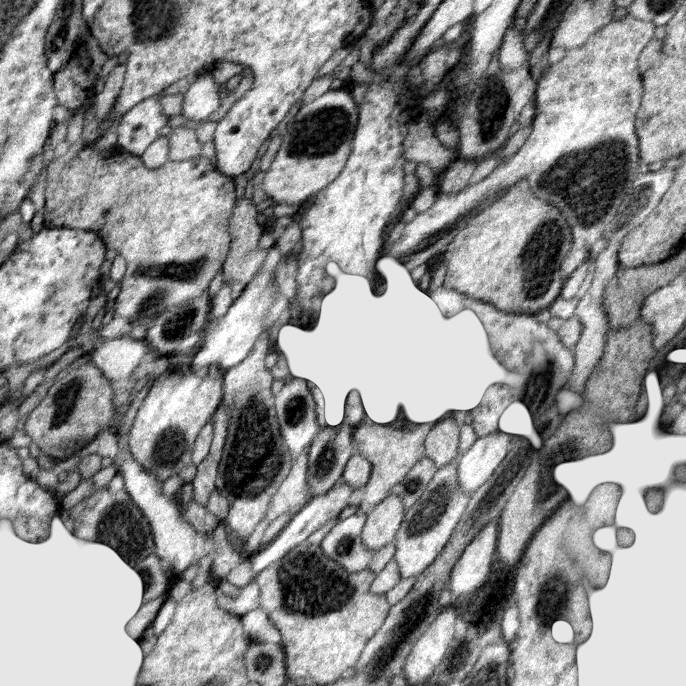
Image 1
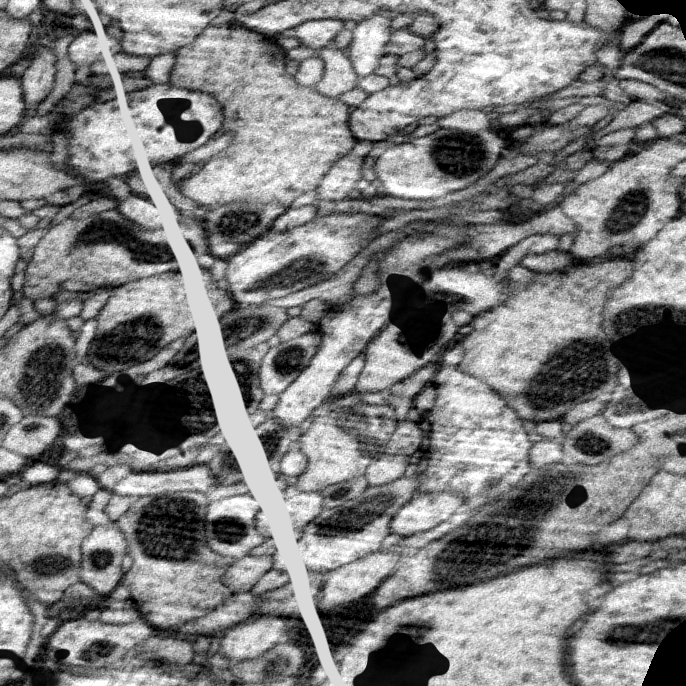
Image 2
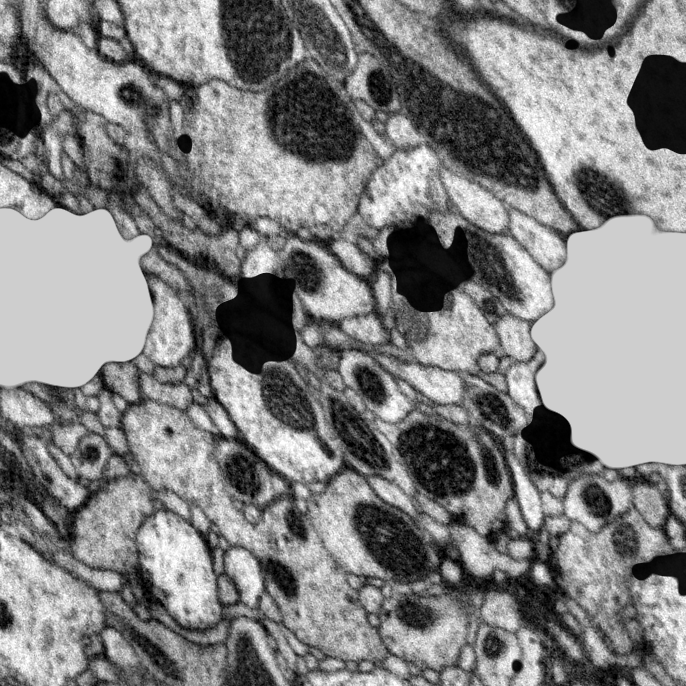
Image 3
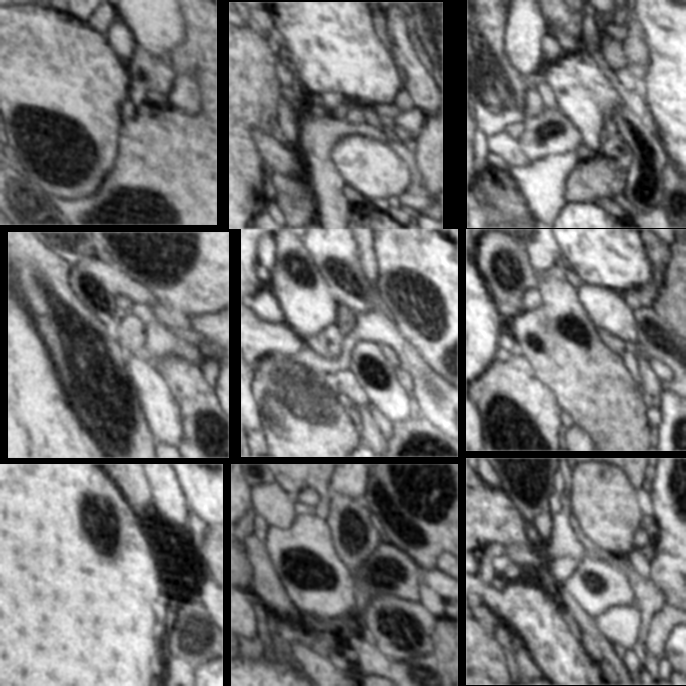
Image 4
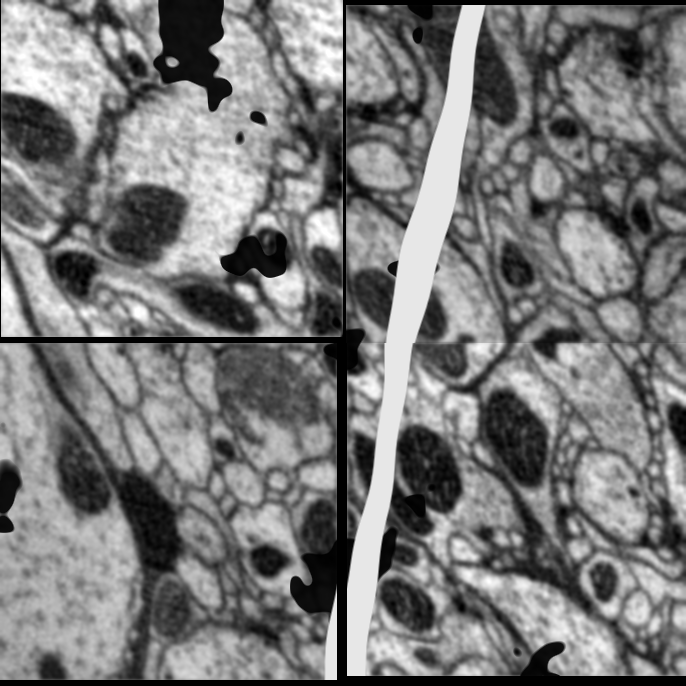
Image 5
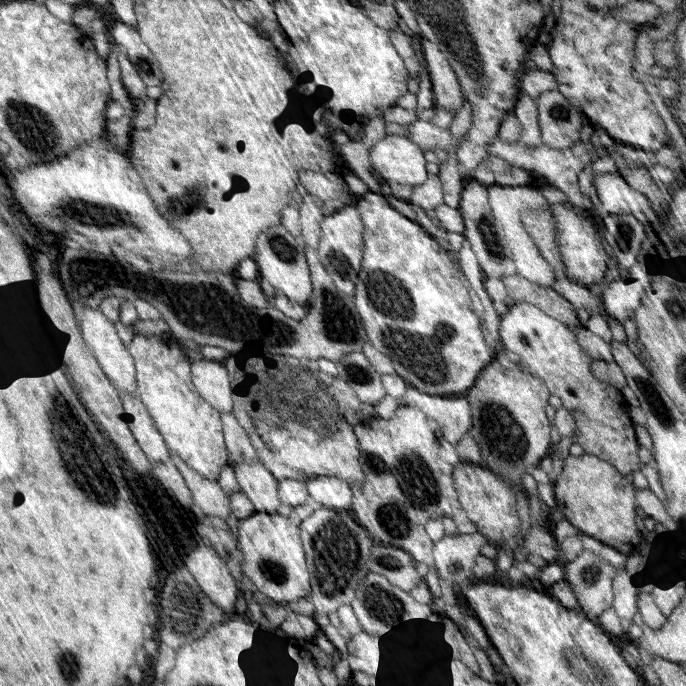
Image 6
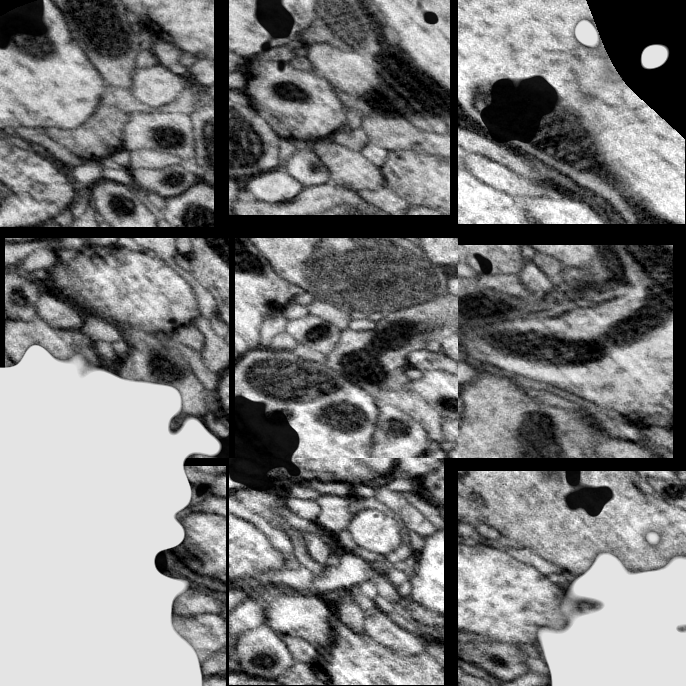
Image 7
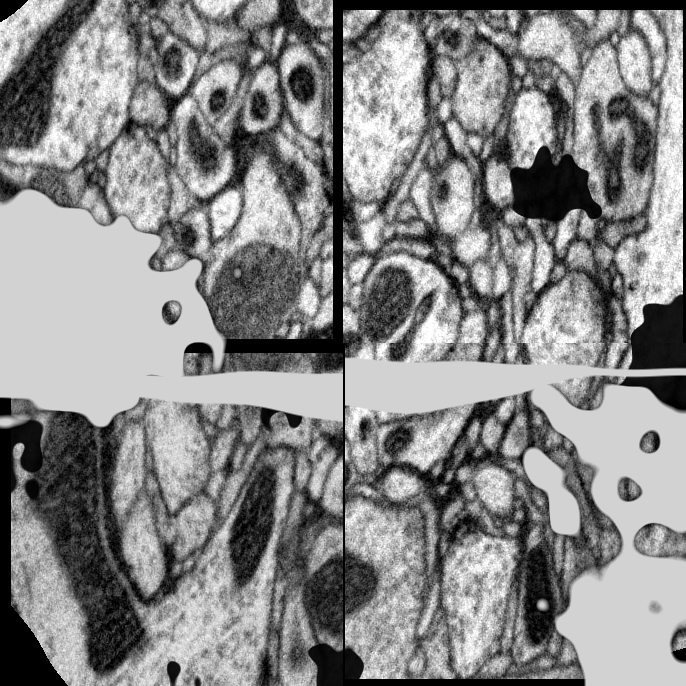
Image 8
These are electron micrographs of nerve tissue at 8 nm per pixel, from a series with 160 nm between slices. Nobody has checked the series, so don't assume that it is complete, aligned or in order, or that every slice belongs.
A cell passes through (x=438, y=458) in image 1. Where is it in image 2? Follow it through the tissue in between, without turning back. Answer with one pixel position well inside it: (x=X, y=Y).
(x=387, y=467)

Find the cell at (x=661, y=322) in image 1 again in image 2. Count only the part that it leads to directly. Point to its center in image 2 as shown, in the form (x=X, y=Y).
(x=669, y=502)

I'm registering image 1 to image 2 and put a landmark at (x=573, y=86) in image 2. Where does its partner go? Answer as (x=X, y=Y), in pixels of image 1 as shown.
(x=379, y=18)

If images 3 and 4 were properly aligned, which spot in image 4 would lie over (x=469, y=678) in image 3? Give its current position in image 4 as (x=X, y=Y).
(x=626, y=570)

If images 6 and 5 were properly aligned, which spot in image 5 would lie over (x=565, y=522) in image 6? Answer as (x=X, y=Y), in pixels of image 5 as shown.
(x=579, y=513)

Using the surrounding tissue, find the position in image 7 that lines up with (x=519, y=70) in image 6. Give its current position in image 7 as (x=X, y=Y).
(x=321, y=666)

